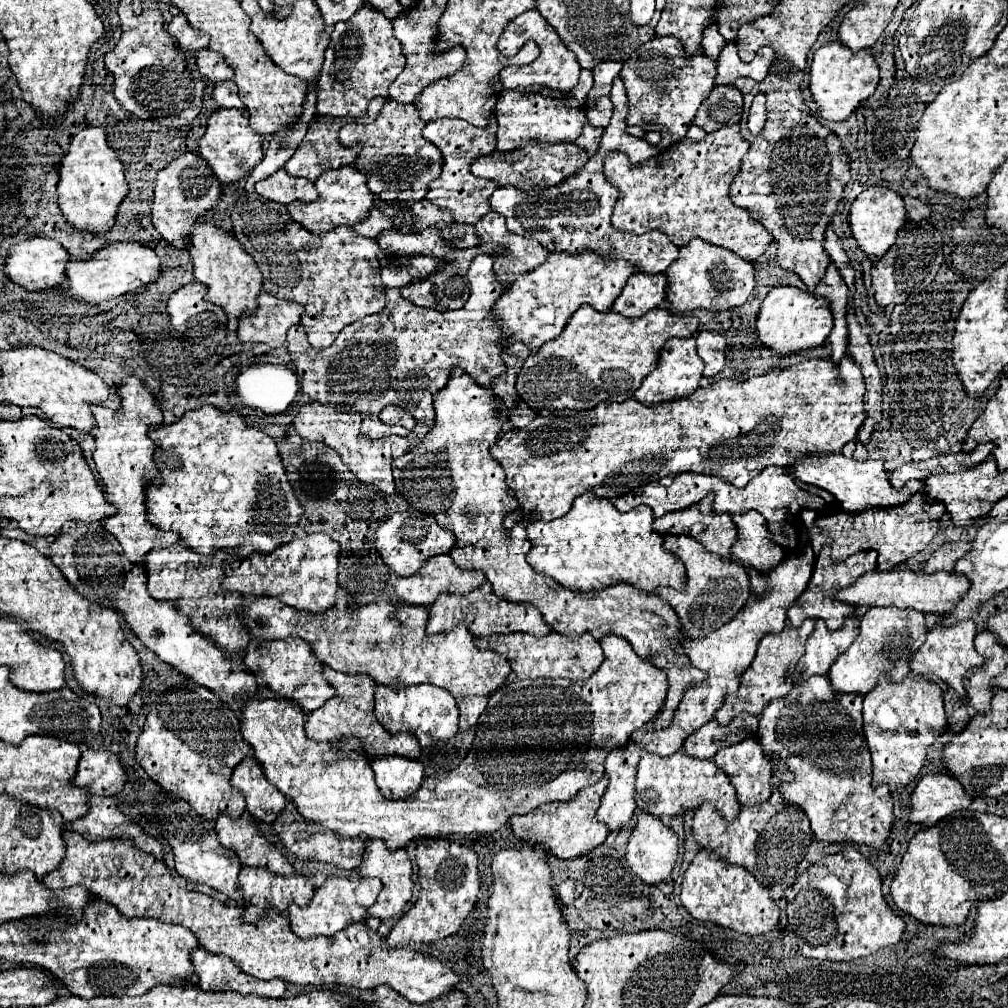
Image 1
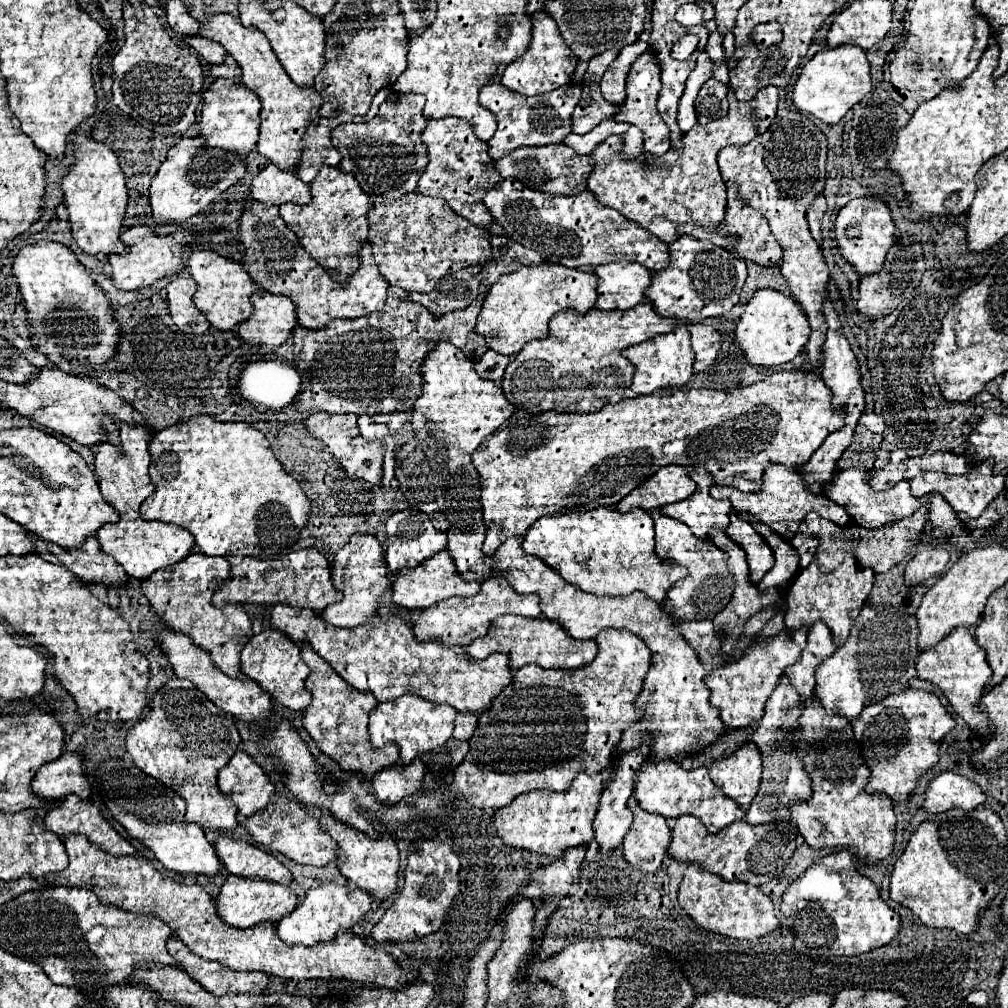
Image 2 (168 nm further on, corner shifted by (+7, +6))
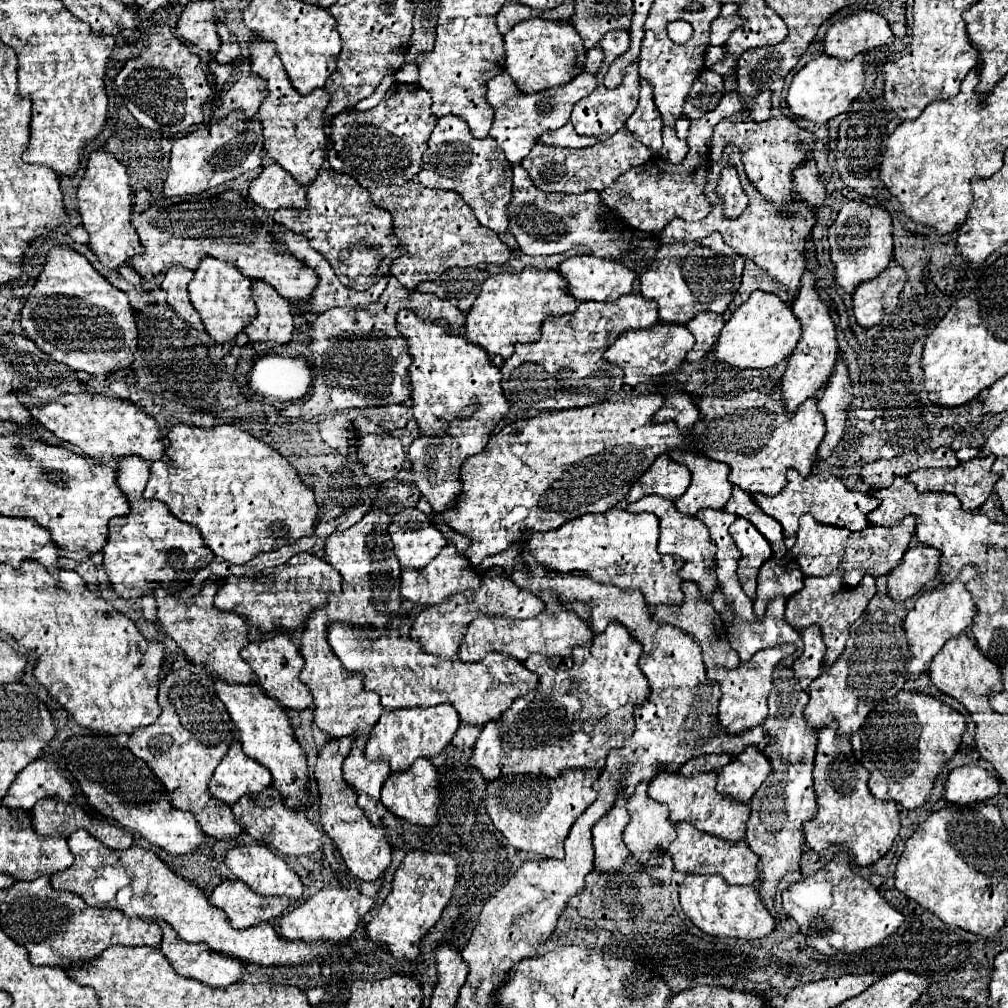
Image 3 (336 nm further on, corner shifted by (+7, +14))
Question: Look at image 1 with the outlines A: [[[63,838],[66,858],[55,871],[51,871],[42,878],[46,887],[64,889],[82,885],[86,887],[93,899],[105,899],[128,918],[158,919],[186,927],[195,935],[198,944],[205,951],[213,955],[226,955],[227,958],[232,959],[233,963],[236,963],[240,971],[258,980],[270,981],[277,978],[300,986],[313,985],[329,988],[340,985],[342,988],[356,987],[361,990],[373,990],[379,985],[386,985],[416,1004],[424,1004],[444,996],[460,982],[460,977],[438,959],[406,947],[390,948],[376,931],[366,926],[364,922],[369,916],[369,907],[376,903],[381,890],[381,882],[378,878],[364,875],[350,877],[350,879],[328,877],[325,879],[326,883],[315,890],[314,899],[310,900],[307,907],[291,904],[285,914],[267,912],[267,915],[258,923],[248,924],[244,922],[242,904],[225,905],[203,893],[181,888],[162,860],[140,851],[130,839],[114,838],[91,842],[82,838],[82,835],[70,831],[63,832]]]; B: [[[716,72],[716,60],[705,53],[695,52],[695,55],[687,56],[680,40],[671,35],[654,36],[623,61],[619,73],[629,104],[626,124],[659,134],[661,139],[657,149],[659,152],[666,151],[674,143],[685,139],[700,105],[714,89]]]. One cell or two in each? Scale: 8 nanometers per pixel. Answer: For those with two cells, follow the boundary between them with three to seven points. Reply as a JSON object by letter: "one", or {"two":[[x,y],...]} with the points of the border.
{"A":{"two":[[286,913],[289,928],[302,938],[329,936],[352,922],[363,922]]},"B":"one"}

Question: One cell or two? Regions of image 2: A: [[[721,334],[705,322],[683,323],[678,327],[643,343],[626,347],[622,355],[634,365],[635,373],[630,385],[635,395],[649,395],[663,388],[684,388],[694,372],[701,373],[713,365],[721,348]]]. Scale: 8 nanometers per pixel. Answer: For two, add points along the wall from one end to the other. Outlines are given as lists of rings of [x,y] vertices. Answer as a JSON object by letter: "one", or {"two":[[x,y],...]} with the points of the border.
{"A":{"two":[[688,325],[690,344],[694,355],[692,363],[694,371]]}}

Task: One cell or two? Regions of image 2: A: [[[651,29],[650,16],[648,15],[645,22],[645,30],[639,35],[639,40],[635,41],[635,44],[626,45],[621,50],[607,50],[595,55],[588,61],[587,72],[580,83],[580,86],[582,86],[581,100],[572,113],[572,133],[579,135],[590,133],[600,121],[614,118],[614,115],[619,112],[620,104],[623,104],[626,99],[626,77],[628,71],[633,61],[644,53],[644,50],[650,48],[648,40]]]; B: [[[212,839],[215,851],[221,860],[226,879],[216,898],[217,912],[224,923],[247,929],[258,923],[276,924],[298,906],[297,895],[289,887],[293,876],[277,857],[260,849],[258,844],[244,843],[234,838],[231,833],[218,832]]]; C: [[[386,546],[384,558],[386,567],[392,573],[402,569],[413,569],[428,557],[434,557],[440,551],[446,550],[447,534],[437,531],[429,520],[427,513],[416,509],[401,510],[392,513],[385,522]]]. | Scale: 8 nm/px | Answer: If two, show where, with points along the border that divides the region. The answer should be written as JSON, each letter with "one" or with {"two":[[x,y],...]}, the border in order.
{"A":{"two":[[620,50],[608,65],[599,81],[602,96],[612,104],[619,106]]},"B":{"two":[[226,874],[230,873],[250,878],[265,878],[288,885]]},"C":"one"}

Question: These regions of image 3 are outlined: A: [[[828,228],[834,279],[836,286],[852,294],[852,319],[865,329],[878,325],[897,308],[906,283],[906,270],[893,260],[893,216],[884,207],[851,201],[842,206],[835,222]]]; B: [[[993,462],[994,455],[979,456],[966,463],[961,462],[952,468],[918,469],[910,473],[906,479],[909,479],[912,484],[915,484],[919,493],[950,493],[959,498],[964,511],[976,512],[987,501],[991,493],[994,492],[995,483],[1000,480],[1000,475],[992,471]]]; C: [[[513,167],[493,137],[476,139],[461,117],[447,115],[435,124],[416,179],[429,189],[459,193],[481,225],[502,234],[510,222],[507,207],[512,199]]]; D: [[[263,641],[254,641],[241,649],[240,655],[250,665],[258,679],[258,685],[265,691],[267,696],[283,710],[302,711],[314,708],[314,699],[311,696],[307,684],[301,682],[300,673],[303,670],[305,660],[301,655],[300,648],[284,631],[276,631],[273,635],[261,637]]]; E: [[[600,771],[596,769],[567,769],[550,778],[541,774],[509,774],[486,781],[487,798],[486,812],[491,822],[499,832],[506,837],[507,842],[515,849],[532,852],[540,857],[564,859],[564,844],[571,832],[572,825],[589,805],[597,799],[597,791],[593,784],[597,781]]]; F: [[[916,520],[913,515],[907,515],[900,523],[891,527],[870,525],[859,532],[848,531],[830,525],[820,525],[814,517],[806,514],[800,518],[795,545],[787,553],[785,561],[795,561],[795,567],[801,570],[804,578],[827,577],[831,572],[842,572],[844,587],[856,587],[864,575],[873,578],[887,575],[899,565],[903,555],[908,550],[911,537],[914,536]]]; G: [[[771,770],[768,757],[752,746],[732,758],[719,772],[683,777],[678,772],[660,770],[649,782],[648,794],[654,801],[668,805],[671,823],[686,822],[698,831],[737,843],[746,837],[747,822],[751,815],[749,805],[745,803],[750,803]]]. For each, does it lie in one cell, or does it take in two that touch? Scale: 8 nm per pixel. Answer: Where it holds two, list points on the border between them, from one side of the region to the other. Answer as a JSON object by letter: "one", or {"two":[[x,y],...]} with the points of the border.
{"A":{"two":[[892,259],[875,278],[862,283],[852,294]]},"B":"one","C":"one","D":"one","E":"one","F":"one","G":{"two":[[718,772],[715,780],[715,789],[720,794],[727,794],[744,803]]}}

